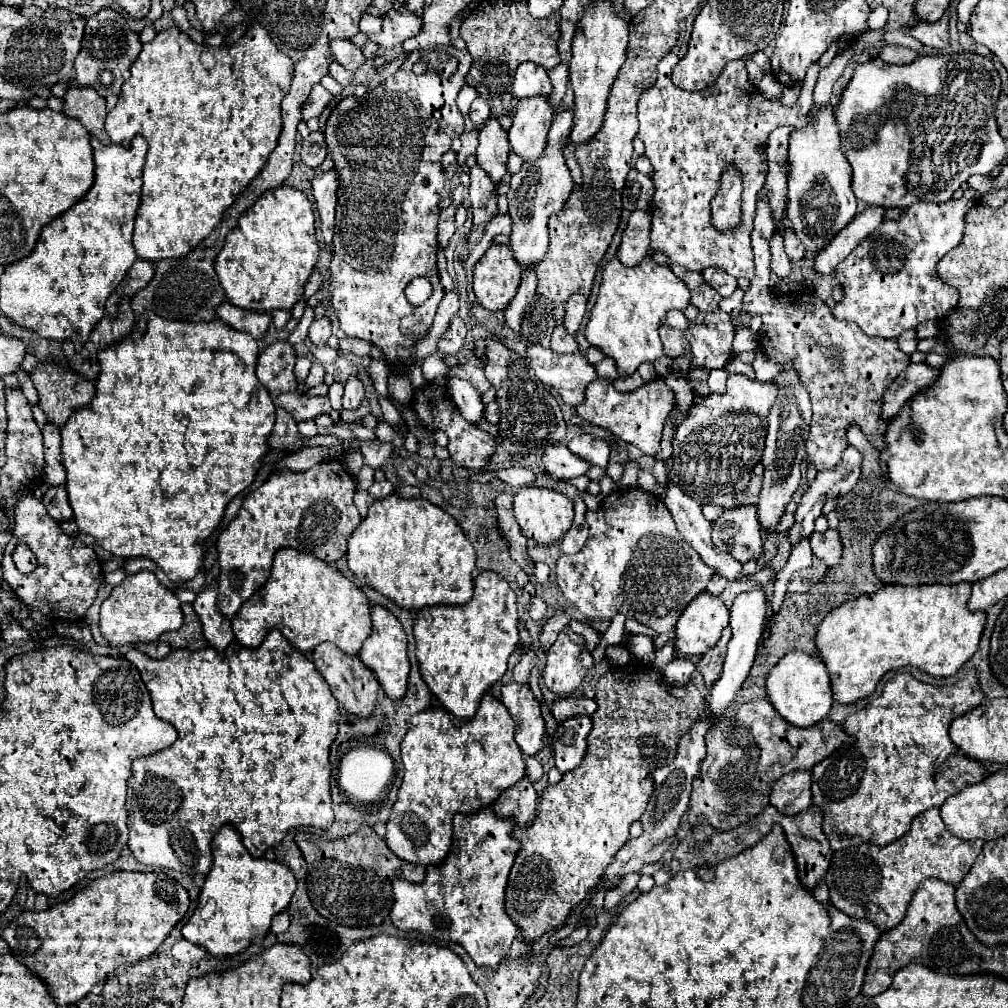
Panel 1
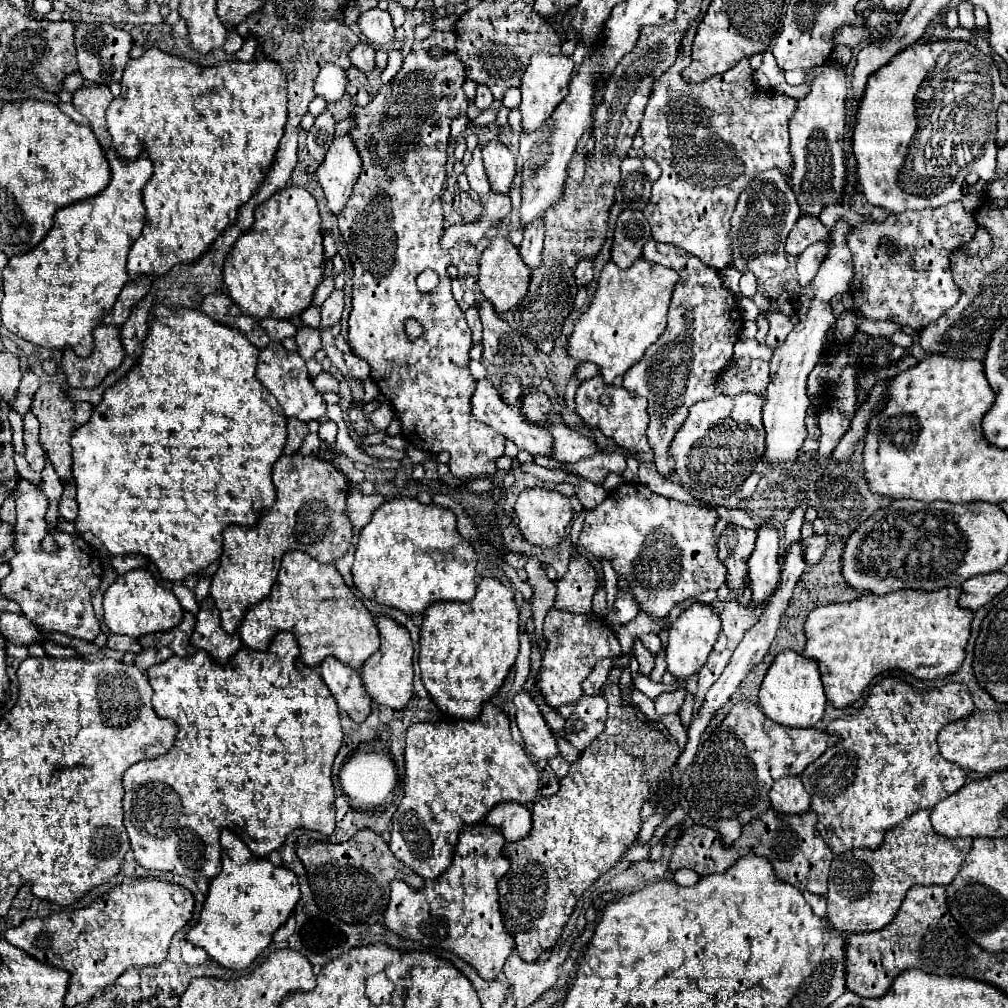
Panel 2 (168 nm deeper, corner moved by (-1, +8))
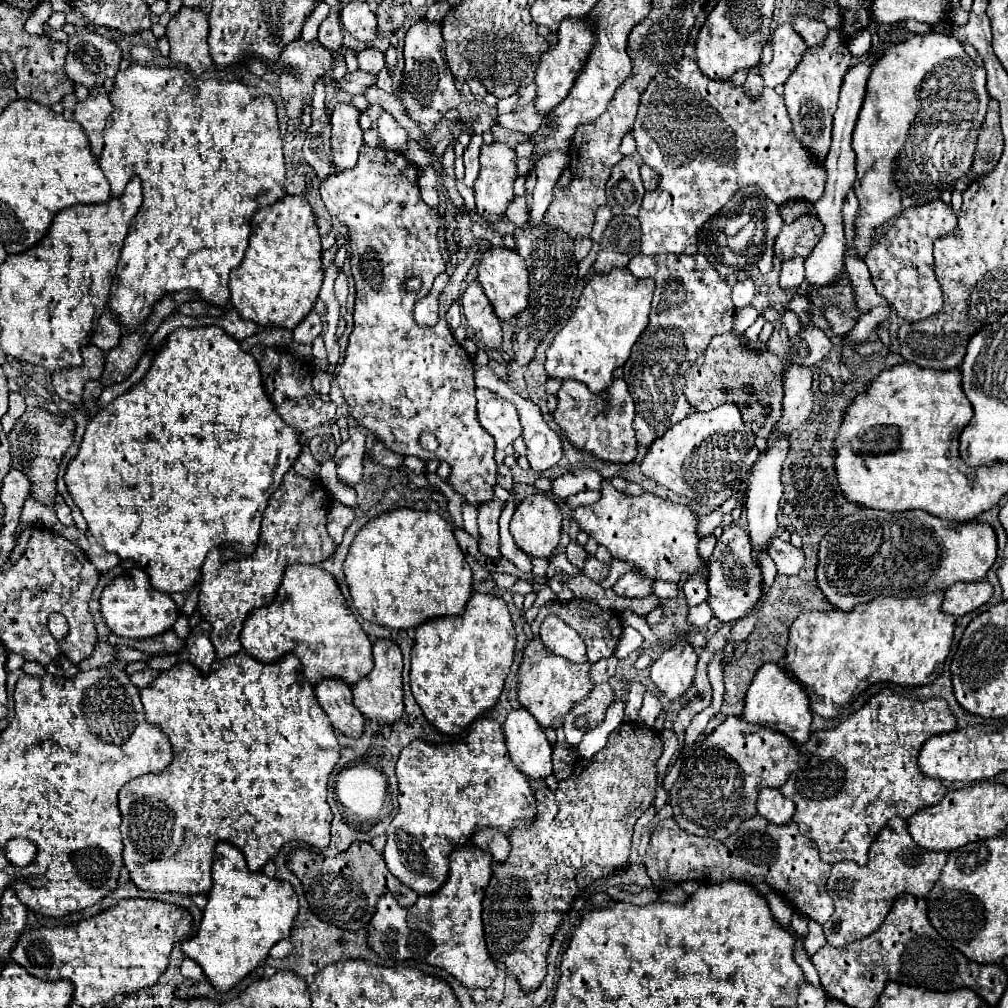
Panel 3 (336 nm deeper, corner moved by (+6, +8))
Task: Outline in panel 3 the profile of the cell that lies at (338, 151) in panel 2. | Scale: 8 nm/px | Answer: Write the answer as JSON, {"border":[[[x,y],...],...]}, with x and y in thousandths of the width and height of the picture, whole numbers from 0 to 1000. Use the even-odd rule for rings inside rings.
{"border":[[[335,102],[329,118],[329,166],[333,172],[351,168],[359,146],[359,128],[355,124],[357,110],[347,102]]]}

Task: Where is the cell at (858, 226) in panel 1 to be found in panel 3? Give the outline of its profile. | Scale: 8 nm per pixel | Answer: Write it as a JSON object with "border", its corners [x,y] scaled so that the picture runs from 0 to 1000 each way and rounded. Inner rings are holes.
{"border":[[[786,255],[776,259],[776,273],[774,273],[774,283],[778,287],[782,285],[792,285],[798,279],[798,257],[796,255]]]}

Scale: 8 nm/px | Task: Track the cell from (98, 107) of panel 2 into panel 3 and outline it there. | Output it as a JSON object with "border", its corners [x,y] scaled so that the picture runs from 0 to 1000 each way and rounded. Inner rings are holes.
{"border":[[[103,92],[89,94],[85,100],[77,100],[73,106],[73,120],[79,122],[83,132],[87,134],[93,156],[97,156],[103,148],[101,130],[103,130],[103,122],[105,122],[105,116],[109,114],[109,110],[111,110],[111,102],[109,102],[107,94],[103,94]]]}

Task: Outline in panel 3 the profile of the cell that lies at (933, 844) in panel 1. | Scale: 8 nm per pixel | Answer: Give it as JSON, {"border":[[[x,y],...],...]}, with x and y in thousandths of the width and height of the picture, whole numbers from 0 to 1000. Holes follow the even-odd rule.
{"border":[[[883,813],[881,818],[871,826],[867,836],[863,838],[863,852],[859,860],[853,860],[851,856],[841,852],[825,858],[821,870],[821,888],[827,892],[829,902],[825,910],[815,918],[821,938],[837,939],[849,932],[867,926],[875,918],[877,910],[883,906],[885,896],[893,886],[919,890],[931,874],[938,852],[940,844],[921,844],[909,838],[901,826],[899,813]]]}

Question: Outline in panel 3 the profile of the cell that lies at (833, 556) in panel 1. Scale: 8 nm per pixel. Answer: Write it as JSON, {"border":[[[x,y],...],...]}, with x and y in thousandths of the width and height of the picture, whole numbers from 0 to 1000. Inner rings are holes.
{"border":[[[770,533],[762,545],[762,551],[768,555],[772,568],[778,570],[790,570],[796,563],[798,563],[798,547],[788,543],[786,539],[776,537],[774,533]]]}

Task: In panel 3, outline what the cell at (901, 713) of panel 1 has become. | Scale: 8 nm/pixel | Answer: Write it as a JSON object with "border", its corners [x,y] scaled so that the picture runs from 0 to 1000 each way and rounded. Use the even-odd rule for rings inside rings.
{"border":[[[877,684],[831,721],[821,725],[808,725],[804,733],[796,739],[800,757],[784,769],[774,785],[790,797],[790,807],[786,814],[792,816],[796,828],[804,830],[810,836],[815,854],[825,858],[835,852],[845,852],[851,858],[859,858],[863,836],[885,811],[891,809],[895,813],[901,813],[909,805],[935,795],[935,791],[938,789],[938,781],[935,775],[919,771],[911,763],[911,745],[925,729],[946,723],[948,711],[942,705],[938,693],[927,691],[921,695],[907,695],[885,688],[883,684]]]}

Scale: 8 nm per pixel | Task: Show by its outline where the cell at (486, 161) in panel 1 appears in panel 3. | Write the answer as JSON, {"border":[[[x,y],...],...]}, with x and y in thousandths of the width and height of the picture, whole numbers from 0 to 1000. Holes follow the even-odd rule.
{"border":[[[488,142],[488,144],[478,144],[476,148],[476,174],[470,184],[470,193],[472,193],[472,211],[480,215],[482,219],[496,219],[500,215],[500,209],[504,201],[510,197],[510,184],[512,178],[512,152],[510,148],[498,144],[498,142]]]}

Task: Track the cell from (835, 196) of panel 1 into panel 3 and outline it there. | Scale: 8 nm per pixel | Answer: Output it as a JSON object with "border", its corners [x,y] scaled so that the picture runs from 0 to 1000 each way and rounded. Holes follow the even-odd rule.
{"border":[[[819,1],[819,9],[813,13],[815,21],[821,25],[821,37],[817,45],[806,47],[800,51],[800,57],[792,68],[782,76],[780,86],[778,86],[778,98],[782,106],[782,116],[786,120],[788,134],[804,156],[812,162],[817,164],[821,148],[823,148],[823,132],[825,132],[825,114],[831,102],[831,90],[835,84],[835,76],[839,74],[841,66],[845,64],[845,55],[841,51],[841,41],[835,37],[835,25],[833,25],[833,9],[829,1]]]}

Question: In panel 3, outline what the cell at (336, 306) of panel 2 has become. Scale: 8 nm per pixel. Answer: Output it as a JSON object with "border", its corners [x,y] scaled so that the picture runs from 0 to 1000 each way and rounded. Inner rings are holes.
{"border":[[[337,269],[335,275],[333,275],[333,281],[331,281],[331,291],[333,291],[333,299],[337,303],[343,301],[343,293],[345,293],[345,277],[343,273]]]}

